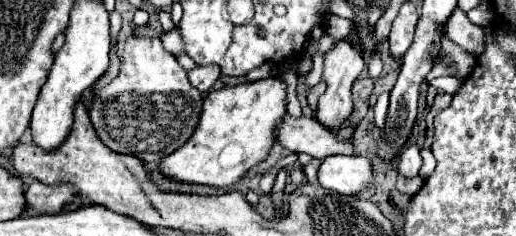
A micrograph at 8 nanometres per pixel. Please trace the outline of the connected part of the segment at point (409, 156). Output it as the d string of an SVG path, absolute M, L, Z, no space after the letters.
M409 146L409 148L401 154L401 158L399 158L399 162L397 162L397 170L399 170L399 174L403 174L405 178L415 178L417 172L419 172L419 168L421 168L419 148L417 148L417 146Z

